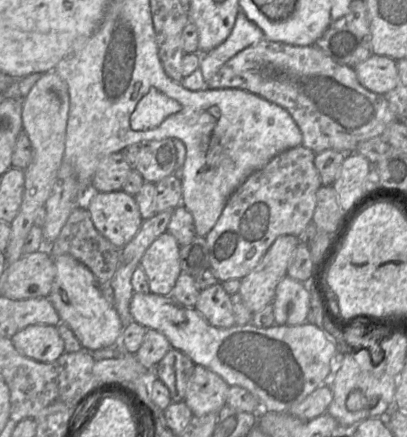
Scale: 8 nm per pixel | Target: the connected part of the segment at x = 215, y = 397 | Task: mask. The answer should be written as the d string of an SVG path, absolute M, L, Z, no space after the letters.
M195 366L184 402L193 416L204 416L227 405L229 387L216 373Z

